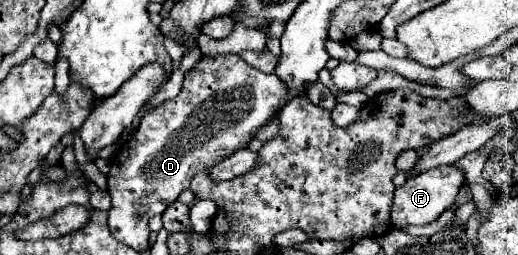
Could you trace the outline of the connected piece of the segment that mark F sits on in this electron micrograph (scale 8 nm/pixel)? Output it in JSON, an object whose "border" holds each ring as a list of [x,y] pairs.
{"border":[[[442,165],[442,167],[436,167],[432,171],[410,177],[402,187],[398,187],[394,191],[392,223],[396,227],[400,227],[400,225],[424,225],[424,223],[438,219],[438,215],[444,209],[452,207],[462,185],[464,185],[464,171],[456,165]]]}

